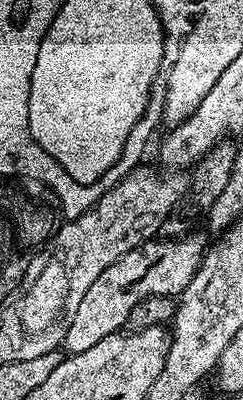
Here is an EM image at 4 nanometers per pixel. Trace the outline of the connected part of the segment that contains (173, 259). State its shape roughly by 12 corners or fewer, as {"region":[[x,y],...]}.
{"region":[[197,232],[145,241],[91,283],[64,352],[122,332],[149,297],[180,297],[205,258]]}

